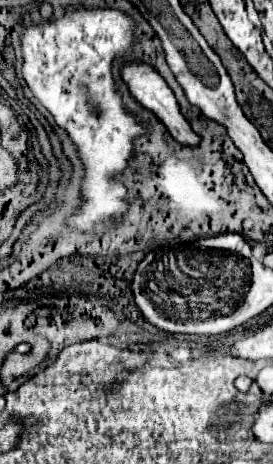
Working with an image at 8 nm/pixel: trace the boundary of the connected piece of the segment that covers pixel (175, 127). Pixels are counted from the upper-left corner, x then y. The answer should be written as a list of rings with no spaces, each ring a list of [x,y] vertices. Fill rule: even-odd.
[[[134,62],[122,70],[122,78],[128,84],[132,96],[166,124],[174,140],[190,148],[196,148],[200,144],[200,136],[194,134],[188,120],[180,114],[172,90],[154,68],[142,62]]]

